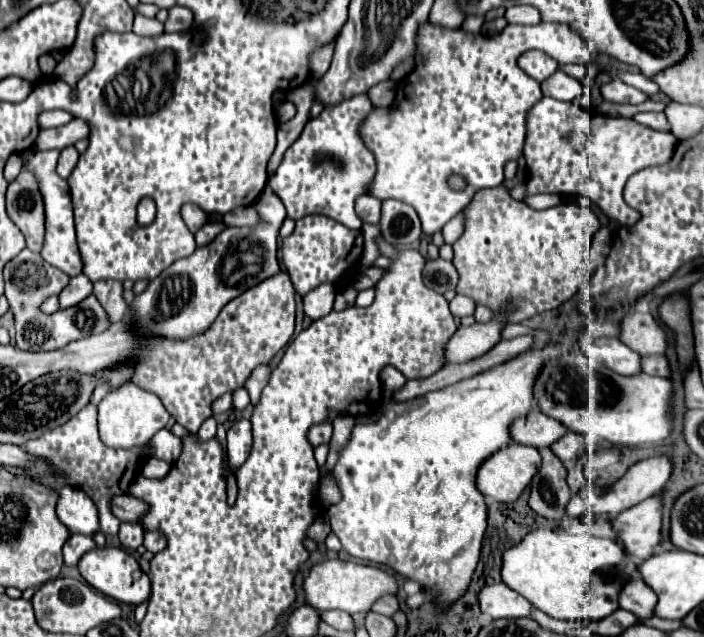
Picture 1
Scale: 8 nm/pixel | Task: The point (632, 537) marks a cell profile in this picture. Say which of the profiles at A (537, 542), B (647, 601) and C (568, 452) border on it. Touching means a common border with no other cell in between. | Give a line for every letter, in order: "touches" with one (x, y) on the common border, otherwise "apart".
A: touches (627, 550)
B: apart
C: apart

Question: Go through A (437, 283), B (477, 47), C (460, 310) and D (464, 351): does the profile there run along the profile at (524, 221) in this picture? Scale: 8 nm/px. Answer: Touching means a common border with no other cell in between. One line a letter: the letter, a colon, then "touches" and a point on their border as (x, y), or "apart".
A: touches (457, 273)
B: touches (480, 189)
C: touches (468, 296)
D: touches (504, 316)

